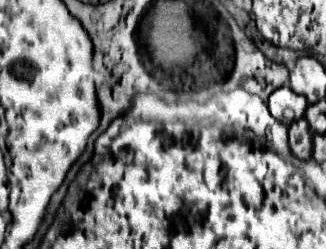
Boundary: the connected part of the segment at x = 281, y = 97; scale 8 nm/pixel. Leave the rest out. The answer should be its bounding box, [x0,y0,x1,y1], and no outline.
[268,86,308,126]

